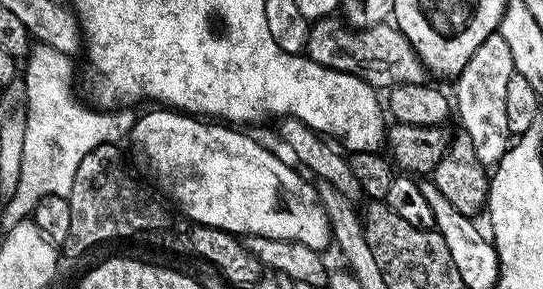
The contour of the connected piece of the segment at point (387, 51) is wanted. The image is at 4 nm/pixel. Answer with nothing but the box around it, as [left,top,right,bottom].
[304,17,431,89]

